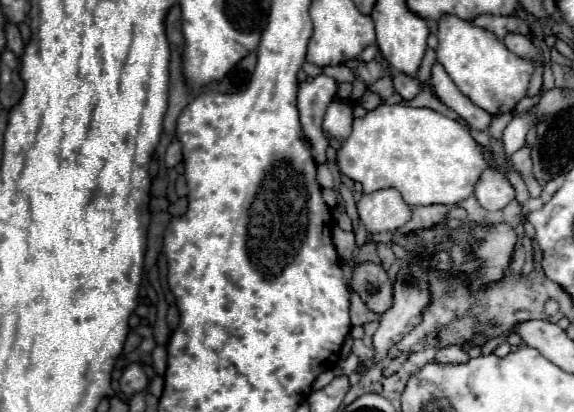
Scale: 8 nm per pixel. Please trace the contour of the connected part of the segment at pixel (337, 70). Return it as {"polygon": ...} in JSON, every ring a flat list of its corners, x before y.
{"polygon":[[328,65,328,67,322,69,322,73,332,77,332,79,336,79,338,83,342,83,342,81,350,81,352,83,354,81,354,73,346,65]]}

